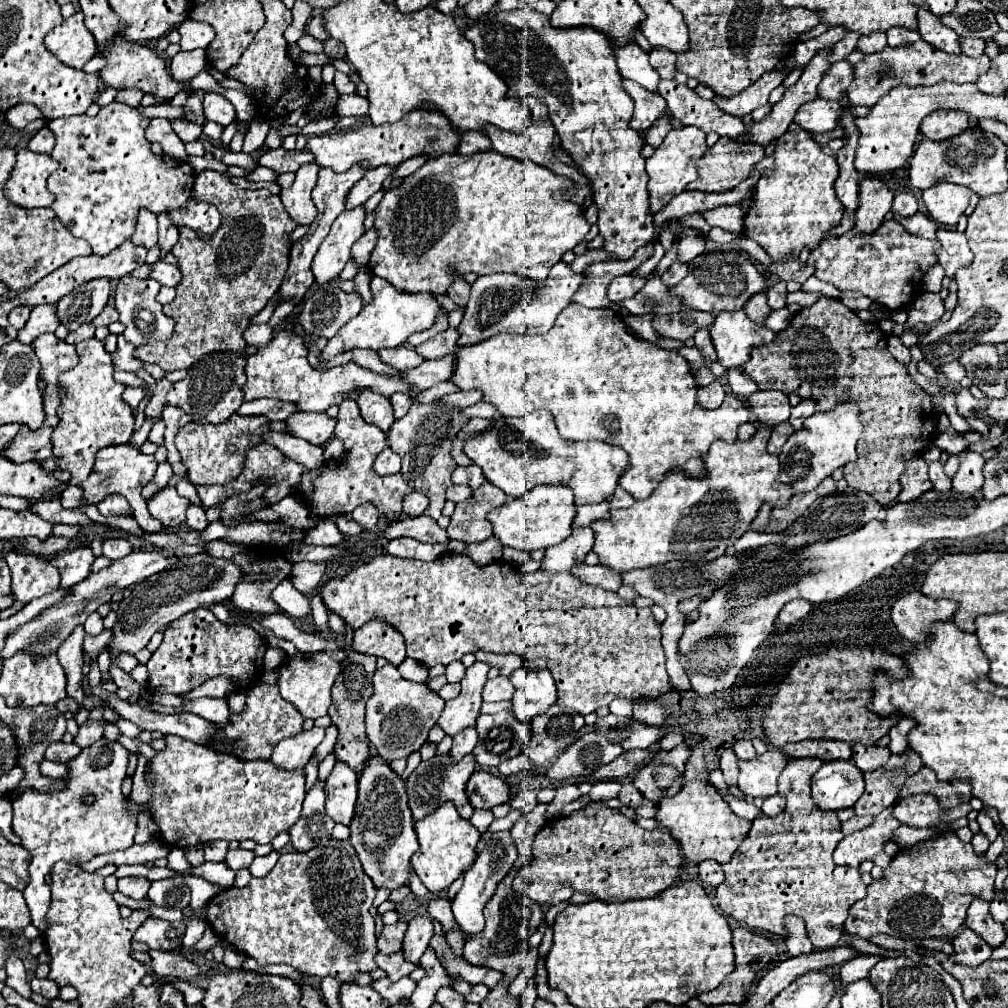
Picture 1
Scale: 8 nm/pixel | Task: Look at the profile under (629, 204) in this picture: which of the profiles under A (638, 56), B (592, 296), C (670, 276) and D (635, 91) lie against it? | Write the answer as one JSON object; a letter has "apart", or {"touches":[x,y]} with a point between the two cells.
{"A":{"touches":[614,59]},"B":{"touches":[633,253]},"C":"apart","D":{"touches":[633,106]}}

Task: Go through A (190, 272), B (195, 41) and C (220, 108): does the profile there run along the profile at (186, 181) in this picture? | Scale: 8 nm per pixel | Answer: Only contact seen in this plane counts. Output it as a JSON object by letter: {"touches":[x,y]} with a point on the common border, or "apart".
{"A":{"touches":[209,204]},"B":"apart","C":"apart"}

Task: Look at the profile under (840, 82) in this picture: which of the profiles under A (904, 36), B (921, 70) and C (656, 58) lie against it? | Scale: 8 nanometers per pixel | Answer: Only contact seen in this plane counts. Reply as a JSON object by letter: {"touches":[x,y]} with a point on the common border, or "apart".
{"A":"apart","B":{"touches":[849,85]},"C":"apart"}

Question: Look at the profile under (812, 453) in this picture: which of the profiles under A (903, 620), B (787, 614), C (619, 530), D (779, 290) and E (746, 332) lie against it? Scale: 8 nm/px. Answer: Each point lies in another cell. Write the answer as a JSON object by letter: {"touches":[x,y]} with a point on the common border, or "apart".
{"A":"apart","B":"apart","C":{"touches":[781,479]},"D":"apart","E":"apart"}

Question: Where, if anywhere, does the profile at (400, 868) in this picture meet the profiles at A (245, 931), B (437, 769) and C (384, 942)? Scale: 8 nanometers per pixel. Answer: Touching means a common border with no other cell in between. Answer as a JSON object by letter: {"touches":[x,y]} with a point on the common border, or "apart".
{"A":{"touches":[361,864]},"B":{"touches":[408,801]},"C":"apart"}

